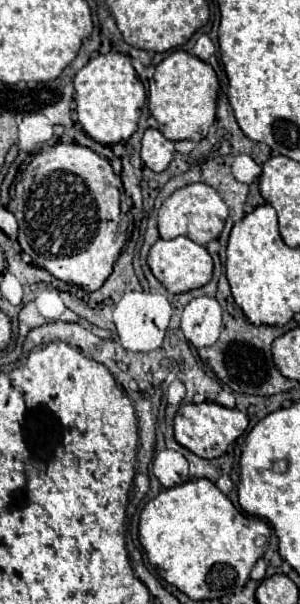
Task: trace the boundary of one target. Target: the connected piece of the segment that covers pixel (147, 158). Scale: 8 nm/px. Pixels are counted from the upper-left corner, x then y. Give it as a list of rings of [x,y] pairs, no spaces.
[[[147,129],[141,141],[141,159],[143,163],[153,169],[155,173],[161,173],[167,169],[175,153],[173,141],[165,139],[157,129]]]

